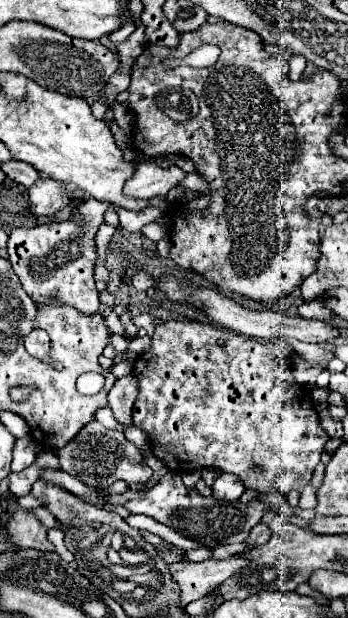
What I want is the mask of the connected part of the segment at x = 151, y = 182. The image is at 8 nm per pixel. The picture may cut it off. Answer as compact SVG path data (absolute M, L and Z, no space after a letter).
M142 160L138 162L138 172L134 172L134 176L130 178L130 184L126 184L126 192L138 198L166 196L186 176L188 172L184 172L178 166L160 168L154 160Z

